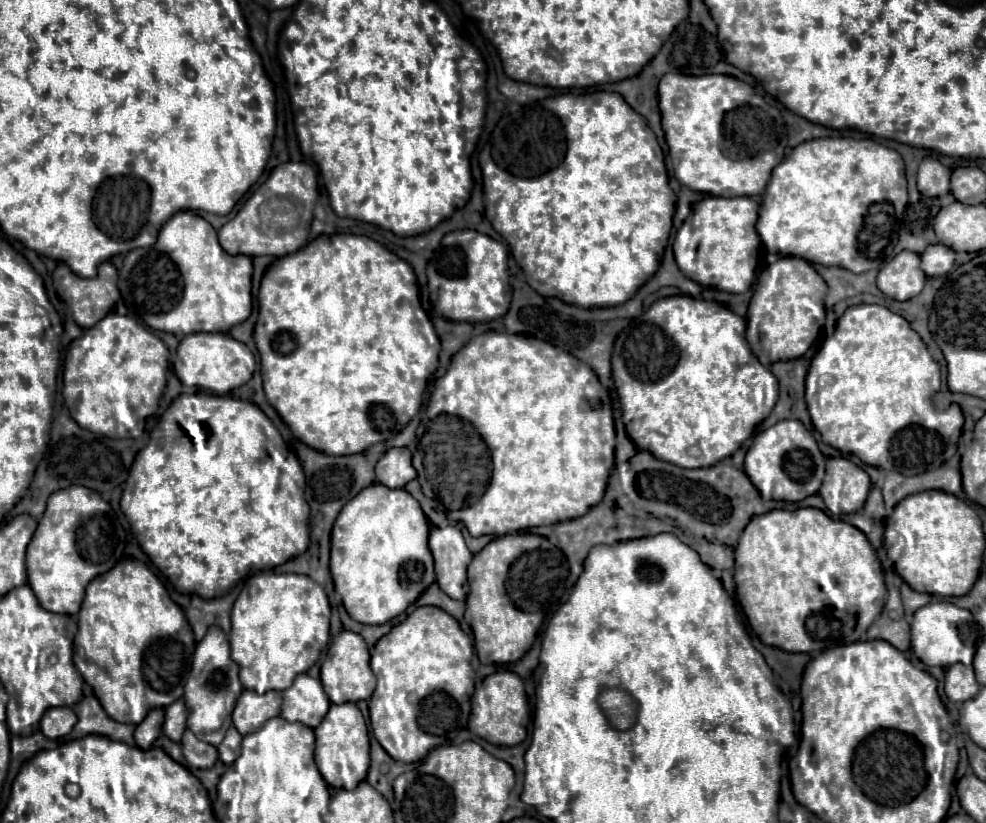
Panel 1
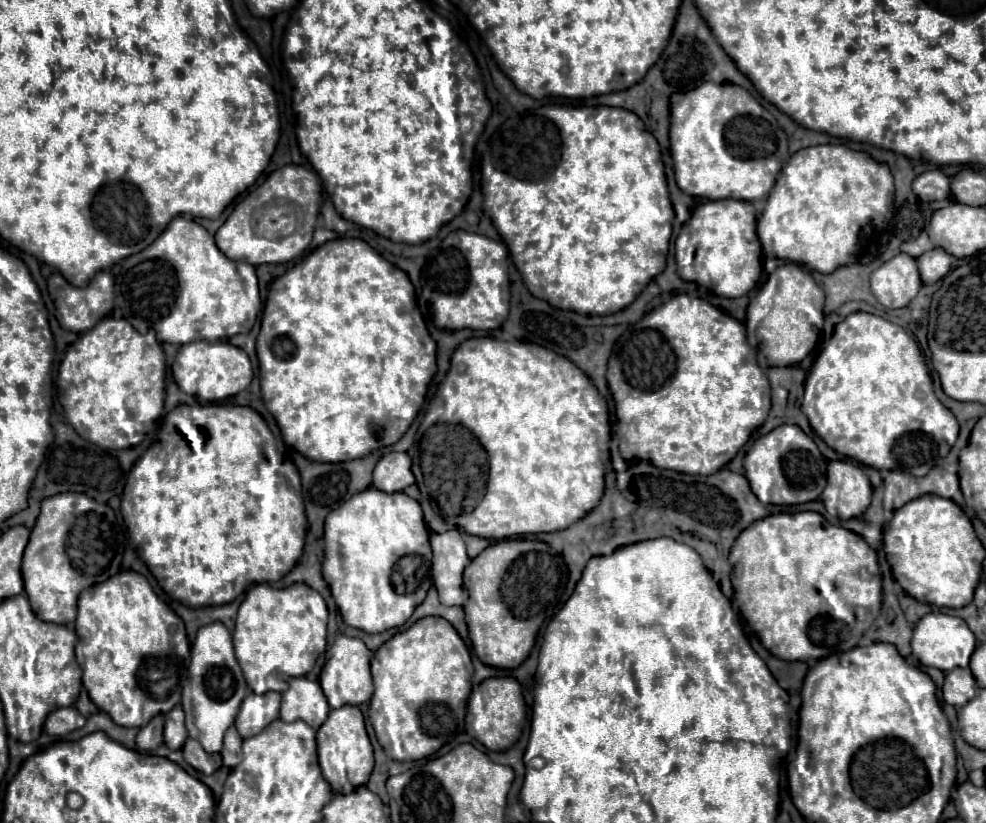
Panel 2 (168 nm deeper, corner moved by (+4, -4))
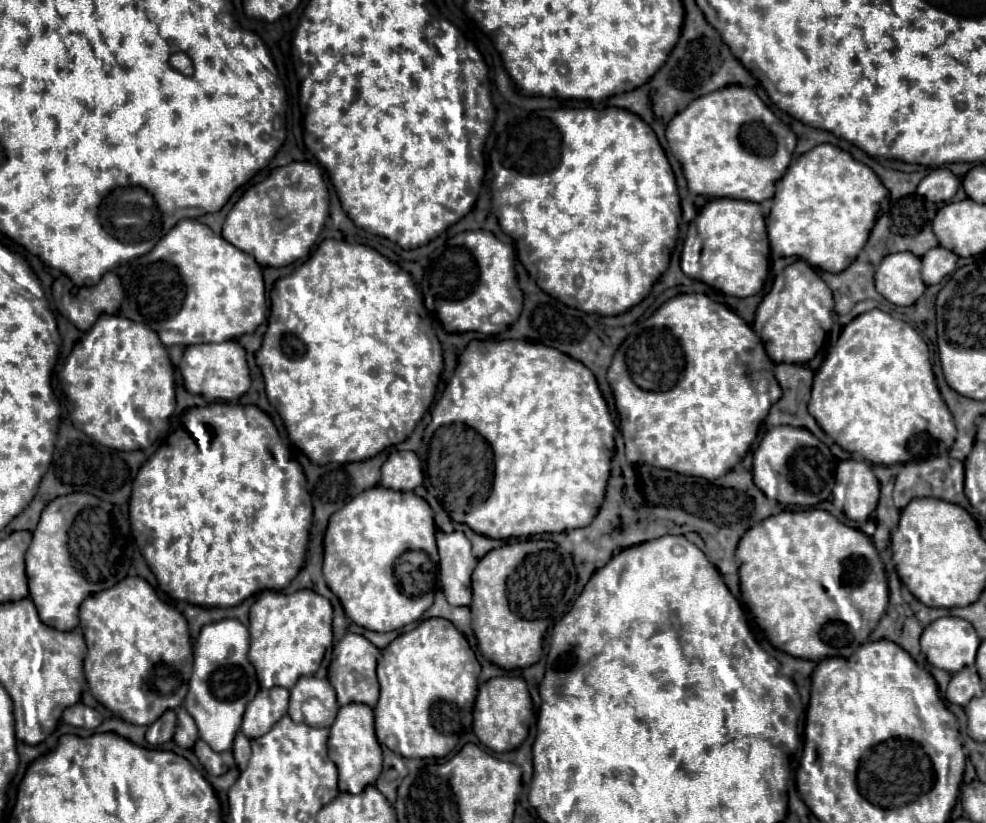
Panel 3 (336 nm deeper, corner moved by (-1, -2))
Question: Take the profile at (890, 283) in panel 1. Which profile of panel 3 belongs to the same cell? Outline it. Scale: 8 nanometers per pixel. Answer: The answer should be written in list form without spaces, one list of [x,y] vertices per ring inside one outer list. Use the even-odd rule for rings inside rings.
[[[913,253],[887,255],[875,271],[877,291],[895,305],[913,305],[923,293],[921,259]]]

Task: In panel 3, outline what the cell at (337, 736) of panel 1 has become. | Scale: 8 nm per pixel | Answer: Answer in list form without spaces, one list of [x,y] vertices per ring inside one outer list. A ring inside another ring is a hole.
[[[359,703],[339,707],[337,719],[329,735],[329,757],[339,771],[339,791],[361,793],[367,785],[373,785],[383,769],[383,751],[375,737],[373,709]]]

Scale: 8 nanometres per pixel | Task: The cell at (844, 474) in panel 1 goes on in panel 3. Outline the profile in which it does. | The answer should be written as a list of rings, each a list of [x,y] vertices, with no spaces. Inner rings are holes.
[[[855,459],[840,461],[835,471],[832,503],[849,519],[863,523],[879,501],[879,481],[872,466]]]

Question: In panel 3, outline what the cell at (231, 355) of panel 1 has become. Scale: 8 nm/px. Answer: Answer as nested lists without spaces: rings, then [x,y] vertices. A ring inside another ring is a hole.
[[[237,341],[201,343],[185,347],[179,371],[183,375],[185,389],[195,395],[203,395],[205,399],[239,399],[251,385],[245,349]]]

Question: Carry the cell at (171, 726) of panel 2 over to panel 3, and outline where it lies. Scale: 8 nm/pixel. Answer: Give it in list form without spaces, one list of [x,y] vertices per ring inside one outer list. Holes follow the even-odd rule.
[[[187,711],[177,713],[177,731],[173,735],[173,741],[181,749],[193,749],[193,745],[197,741],[197,725],[191,719],[191,715],[187,715]]]

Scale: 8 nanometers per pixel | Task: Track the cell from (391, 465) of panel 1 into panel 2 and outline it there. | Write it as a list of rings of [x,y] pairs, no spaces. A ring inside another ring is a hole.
[[[388,453],[378,461],[374,469],[374,489],[380,489],[384,493],[396,493],[404,491],[412,483],[412,461],[406,453]]]

